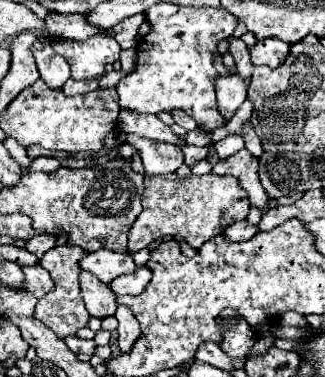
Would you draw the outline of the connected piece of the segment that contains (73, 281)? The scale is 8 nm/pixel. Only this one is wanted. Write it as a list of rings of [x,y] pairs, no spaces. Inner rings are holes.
[[[59,245],[59,247],[53,247],[49,249],[39,265],[43,265],[43,269],[49,271],[53,283],[55,283],[55,289],[49,291],[45,297],[41,297],[37,301],[37,307],[35,307],[35,319],[39,319],[41,323],[45,323],[59,339],[65,339],[69,335],[75,335],[81,327],[87,325],[87,319],[89,319],[89,313],[85,309],[85,303],[79,295],[79,279],[77,279],[77,273],[79,273],[79,259],[85,255],[85,251],[81,247],[71,247],[71,245]]]

